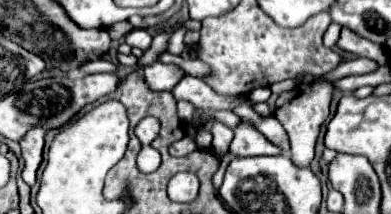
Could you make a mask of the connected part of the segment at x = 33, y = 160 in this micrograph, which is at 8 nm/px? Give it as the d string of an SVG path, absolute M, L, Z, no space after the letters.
M34 127L30 129L24 139L20 141L22 147L22 159L24 159L24 169L22 169L22 179L28 185L34 185L36 181L36 169L42 161L42 149L44 149L44 135L46 129L42 127Z

